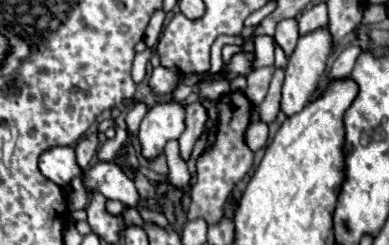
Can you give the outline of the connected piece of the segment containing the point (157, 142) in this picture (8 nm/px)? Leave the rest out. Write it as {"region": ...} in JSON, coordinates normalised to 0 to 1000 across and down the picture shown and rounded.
{"region":[[[452,408],[406,416],[375,457],[355,539],[365,629],[375,645],[406,637],[437,571],[463,563],[463,547],[478,522],[473,457],[478,457],[478,433]]]}

